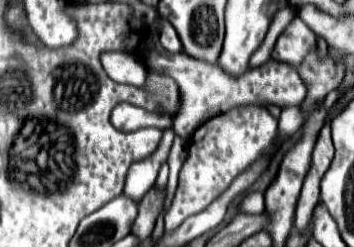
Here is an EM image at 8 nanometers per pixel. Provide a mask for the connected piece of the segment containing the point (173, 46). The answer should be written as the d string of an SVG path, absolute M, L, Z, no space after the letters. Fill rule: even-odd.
M166 19L160 21L160 43L162 43L162 47L164 47L166 51L170 51L170 53L180 53L180 51L182 51L180 39L178 39L174 27L172 27Z

